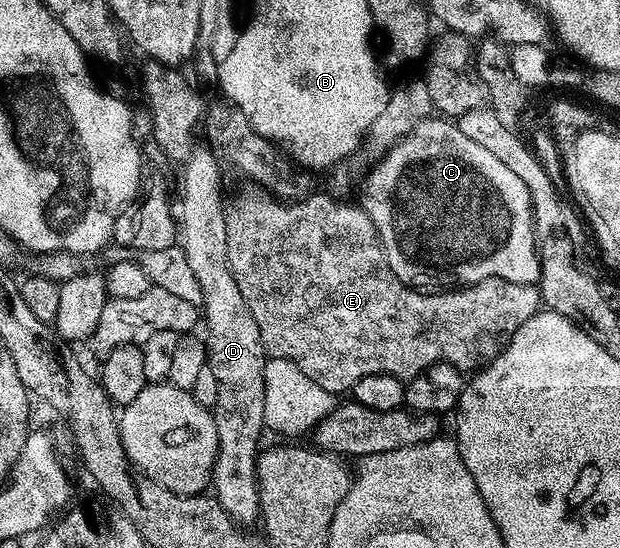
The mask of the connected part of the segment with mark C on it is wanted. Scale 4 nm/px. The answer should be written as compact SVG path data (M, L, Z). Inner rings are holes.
M451 119L419 120L414 126L414 130L405 134L391 150L379 157L369 168L372 169L369 170L368 177L364 180L362 207L370 218L370 222L374 222L376 233L380 235L380 244L384 247L390 270L403 284L417 290L451 290L457 285L477 284L490 278L502 278L506 282L522 282L523 284L536 284L539 281L540 257L532 221L532 203L530 194L526 190L526 182L522 182L522 178L518 178L518 174L513 174L499 158L494 158L494 154L490 154L490 150L485 150L482 146L478 146L478 142L466 138L466 134L462 134L460 127Z

